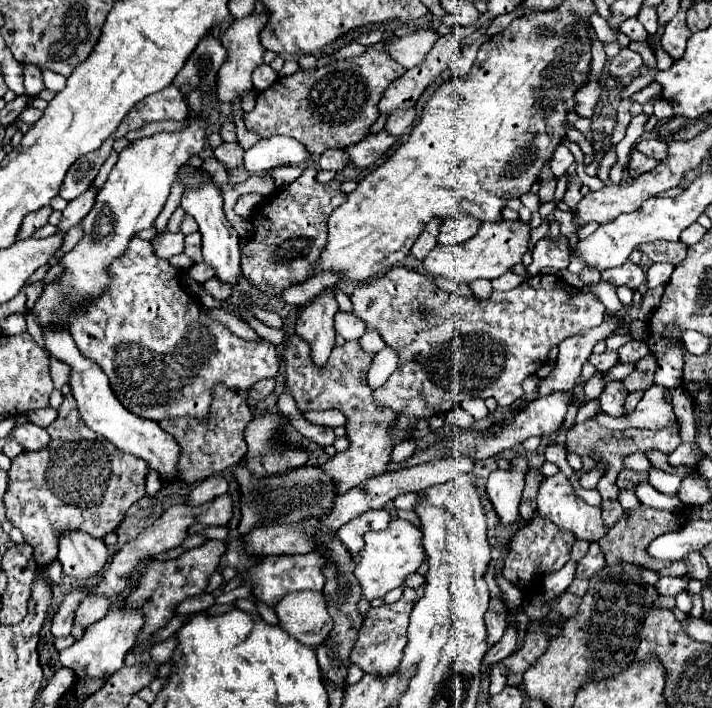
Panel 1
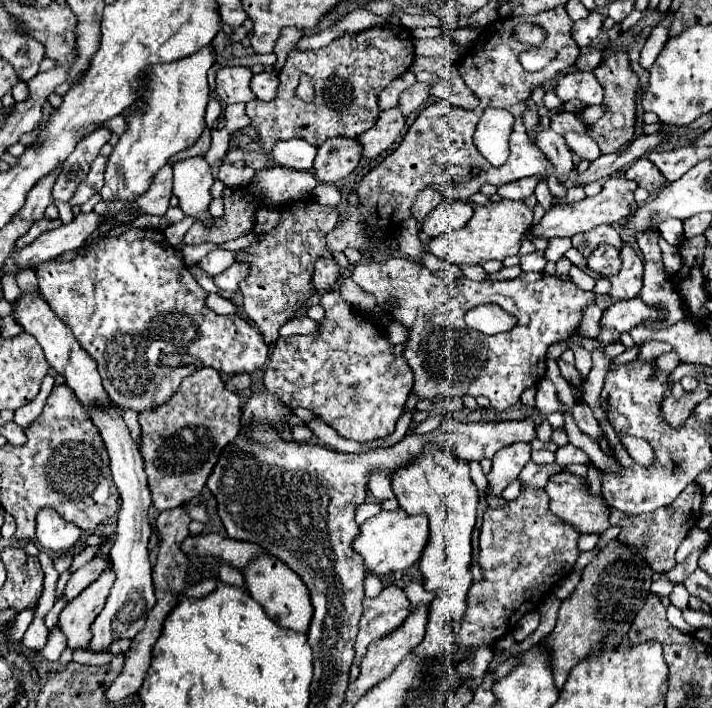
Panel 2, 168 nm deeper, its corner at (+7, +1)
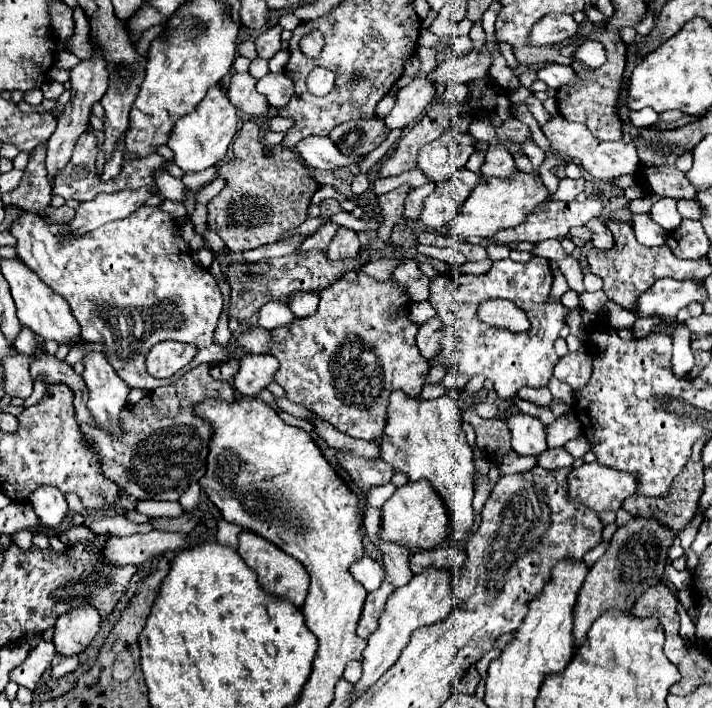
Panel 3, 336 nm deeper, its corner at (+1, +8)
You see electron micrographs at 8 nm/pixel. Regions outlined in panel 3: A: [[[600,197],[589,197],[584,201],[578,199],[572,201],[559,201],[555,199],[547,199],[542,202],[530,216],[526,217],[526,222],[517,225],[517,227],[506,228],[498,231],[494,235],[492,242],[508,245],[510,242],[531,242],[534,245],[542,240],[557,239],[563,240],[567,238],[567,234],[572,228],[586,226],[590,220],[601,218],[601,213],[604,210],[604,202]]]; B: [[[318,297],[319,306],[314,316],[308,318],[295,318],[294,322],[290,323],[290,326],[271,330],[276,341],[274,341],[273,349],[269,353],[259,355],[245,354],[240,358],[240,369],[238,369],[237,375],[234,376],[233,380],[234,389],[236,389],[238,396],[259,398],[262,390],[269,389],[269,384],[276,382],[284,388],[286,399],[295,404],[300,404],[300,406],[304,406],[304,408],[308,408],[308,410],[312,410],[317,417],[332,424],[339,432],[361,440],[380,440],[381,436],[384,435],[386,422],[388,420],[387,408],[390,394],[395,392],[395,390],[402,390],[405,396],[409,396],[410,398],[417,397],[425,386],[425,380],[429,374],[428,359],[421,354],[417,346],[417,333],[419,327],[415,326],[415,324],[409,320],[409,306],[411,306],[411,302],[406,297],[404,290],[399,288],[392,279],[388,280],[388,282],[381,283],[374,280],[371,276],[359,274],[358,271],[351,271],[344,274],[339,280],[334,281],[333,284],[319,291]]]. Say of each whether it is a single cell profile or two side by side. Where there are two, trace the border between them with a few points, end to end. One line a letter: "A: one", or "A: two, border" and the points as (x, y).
A: one
B: two, border (269, 353), (278, 360), (279, 368), (275, 377), (276, 381)

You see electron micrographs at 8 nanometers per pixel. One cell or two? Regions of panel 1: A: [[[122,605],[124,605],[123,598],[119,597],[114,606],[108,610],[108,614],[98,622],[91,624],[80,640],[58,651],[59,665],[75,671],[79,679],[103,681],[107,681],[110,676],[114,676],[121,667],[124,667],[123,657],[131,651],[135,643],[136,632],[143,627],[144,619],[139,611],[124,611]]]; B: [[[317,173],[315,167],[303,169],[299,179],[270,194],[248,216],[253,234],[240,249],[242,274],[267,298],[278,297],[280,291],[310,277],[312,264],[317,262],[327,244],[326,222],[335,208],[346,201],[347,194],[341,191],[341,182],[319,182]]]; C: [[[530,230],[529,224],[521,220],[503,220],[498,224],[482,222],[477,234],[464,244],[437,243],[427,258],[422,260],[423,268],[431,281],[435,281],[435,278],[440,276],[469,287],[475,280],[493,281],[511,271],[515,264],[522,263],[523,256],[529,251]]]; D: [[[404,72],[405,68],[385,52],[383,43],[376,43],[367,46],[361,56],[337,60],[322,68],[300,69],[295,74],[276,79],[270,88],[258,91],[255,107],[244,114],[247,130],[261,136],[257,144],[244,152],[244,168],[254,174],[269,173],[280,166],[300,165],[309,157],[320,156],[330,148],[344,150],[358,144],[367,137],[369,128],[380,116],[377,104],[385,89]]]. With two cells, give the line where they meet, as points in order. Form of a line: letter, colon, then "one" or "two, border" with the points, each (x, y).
A: one
B: one
C: one
D: two, border (261, 139), (275, 134), (290, 136), (296, 139), (311, 155)

